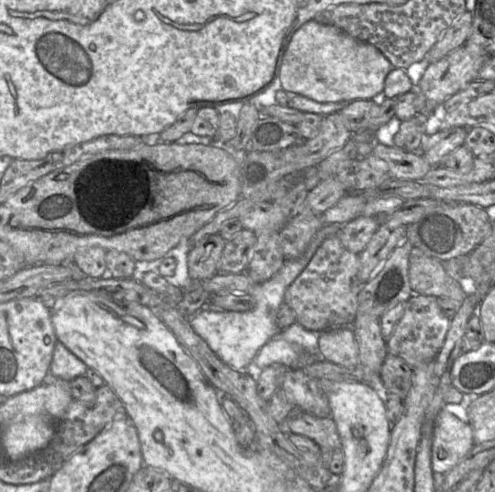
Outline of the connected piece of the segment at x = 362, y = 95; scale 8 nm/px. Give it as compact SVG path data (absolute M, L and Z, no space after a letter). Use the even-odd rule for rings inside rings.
M310 19L291 36L280 64L278 82L285 92L321 103L377 100L381 97L385 78L393 68L390 61L373 45L351 37L334 25Z

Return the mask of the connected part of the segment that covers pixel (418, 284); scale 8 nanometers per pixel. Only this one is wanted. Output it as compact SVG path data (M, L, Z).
M412 246L408 277L412 294L449 298L461 304L468 296L459 282L447 274L441 260Z

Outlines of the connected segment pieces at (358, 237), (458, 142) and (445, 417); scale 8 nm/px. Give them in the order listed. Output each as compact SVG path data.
M358 216L346 223L337 233L341 244L350 252L359 254L369 243L380 222L367 216Z
M452 127L437 130L433 134L424 134L420 146L423 158L432 166L438 166L442 160L457 147L463 145L469 128Z
M443 408L434 423L431 466L436 474L449 472L475 445L469 423Z

